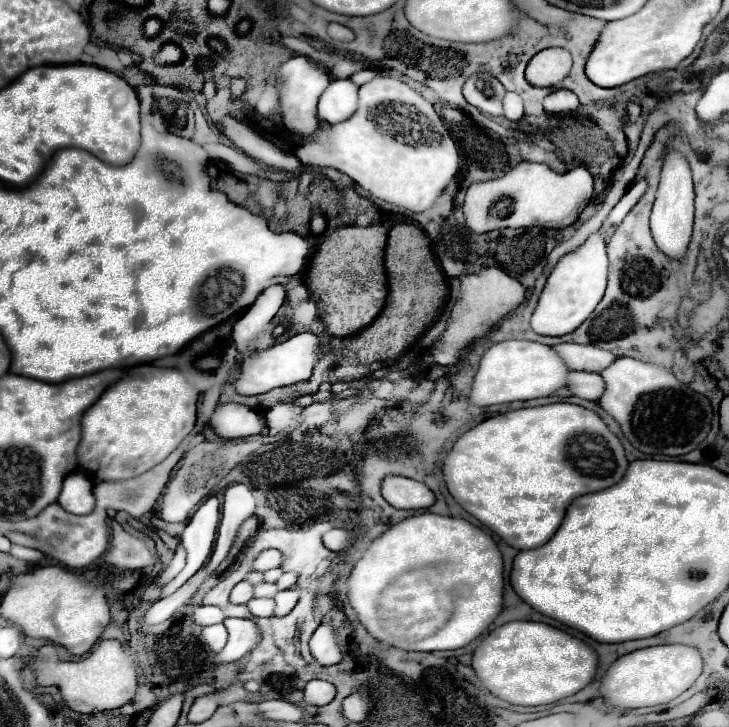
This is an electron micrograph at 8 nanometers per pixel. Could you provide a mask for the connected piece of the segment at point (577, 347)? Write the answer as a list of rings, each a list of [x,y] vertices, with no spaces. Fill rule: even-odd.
[[[558,344],[554,350],[562,356],[562,360],[568,364],[570,370],[586,370],[586,372],[602,372],[612,364],[618,356],[602,350],[602,348],[592,348],[588,344]]]

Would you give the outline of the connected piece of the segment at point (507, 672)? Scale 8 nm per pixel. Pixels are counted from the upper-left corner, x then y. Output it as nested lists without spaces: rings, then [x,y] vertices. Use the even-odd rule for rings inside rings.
[[[508,622],[492,630],[474,650],[472,668],[498,698],[518,706],[540,706],[586,688],[598,670],[596,652],[580,638],[544,622]]]

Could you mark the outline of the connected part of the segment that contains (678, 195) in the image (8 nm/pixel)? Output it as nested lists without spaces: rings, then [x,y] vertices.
[[[668,152],[662,166],[660,186],[654,202],[654,210],[650,216],[650,230],[654,236],[656,246],[672,256],[672,260],[682,260],[688,252],[694,228],[694,190],[692,190],[692,174],[688,162],[678,152]]]

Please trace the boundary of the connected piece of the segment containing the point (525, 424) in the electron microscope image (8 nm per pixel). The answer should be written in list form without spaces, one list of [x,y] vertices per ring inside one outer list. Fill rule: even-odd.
[[[548,404],[496,414],[462,434],[444,458],[444,480],[454,500],[468,514],[512,548],[530,550],[546,544],[556,534],[564,512],[574,498],[618,484],[626,474],[626,468],[628,460],[620,440],[596,412],[576,404]]]

